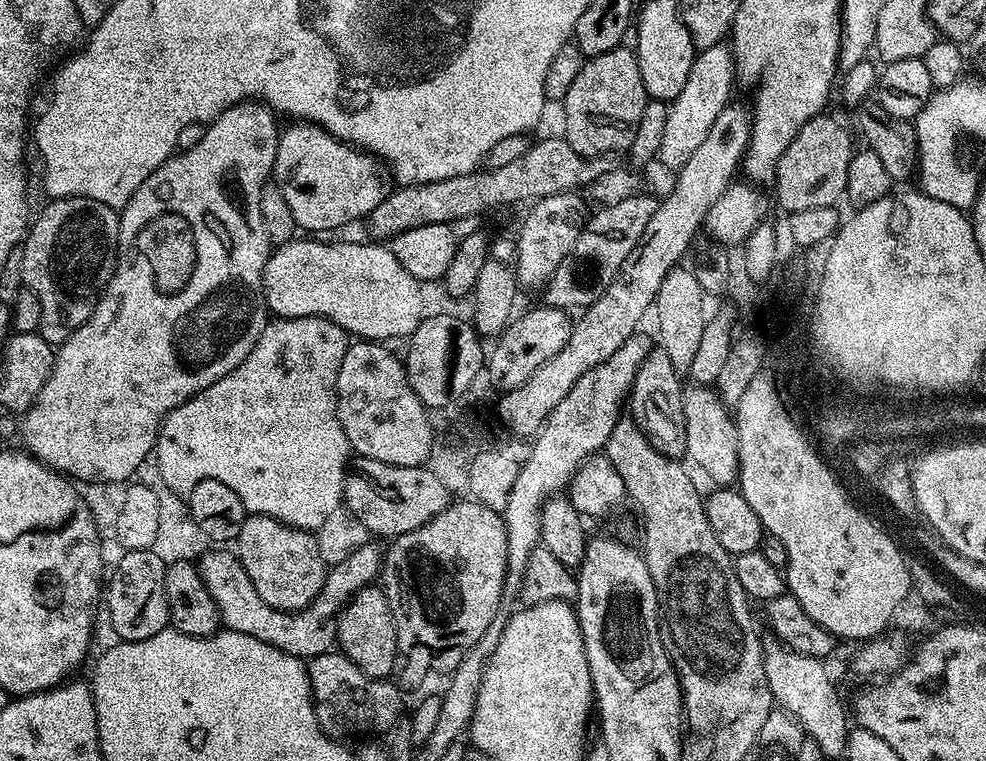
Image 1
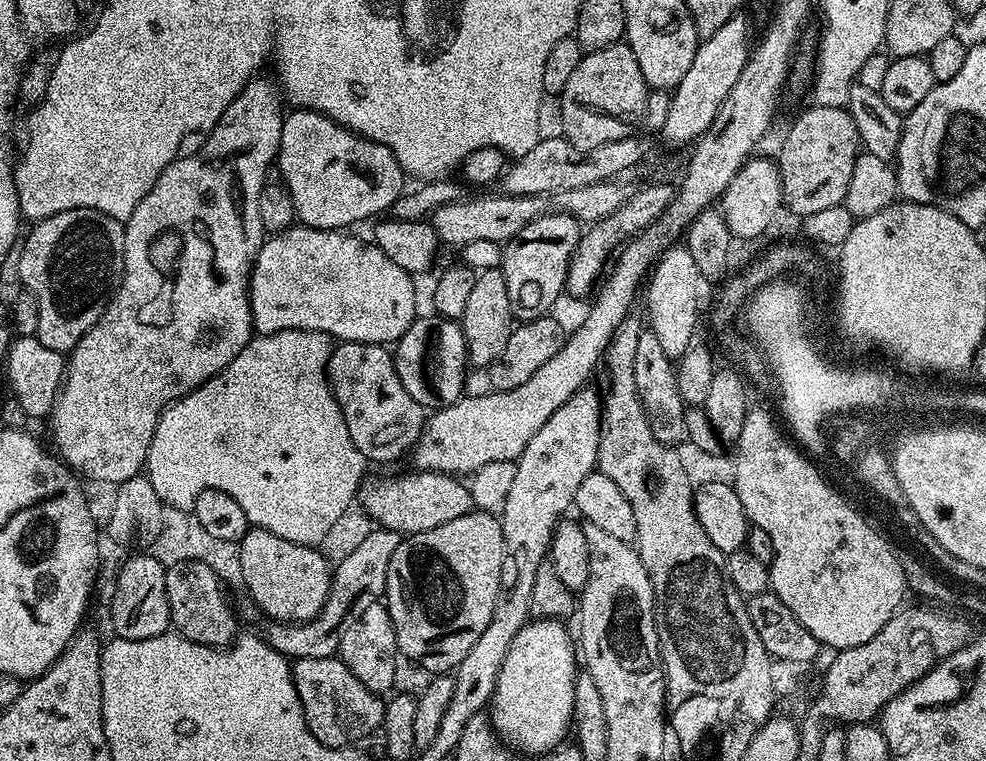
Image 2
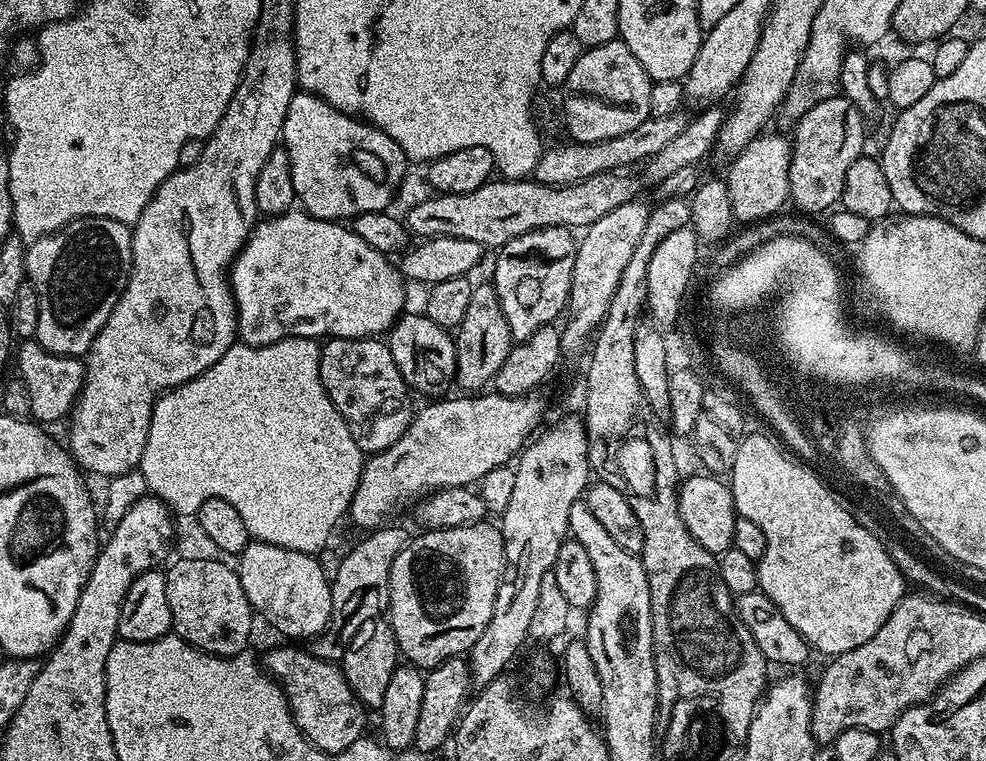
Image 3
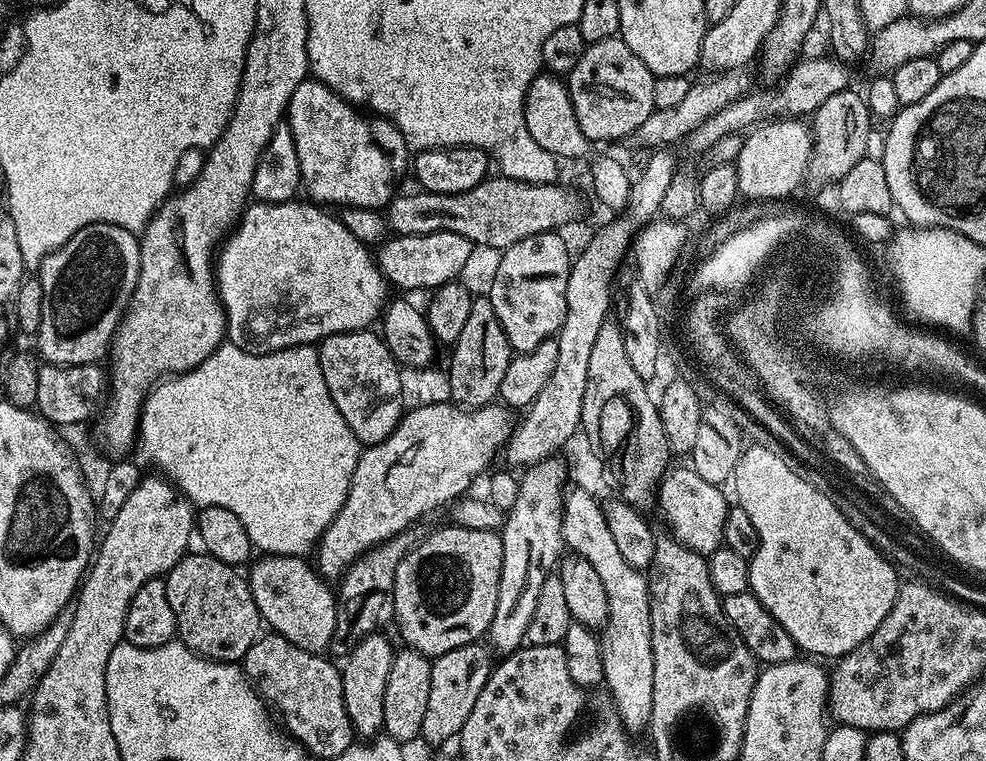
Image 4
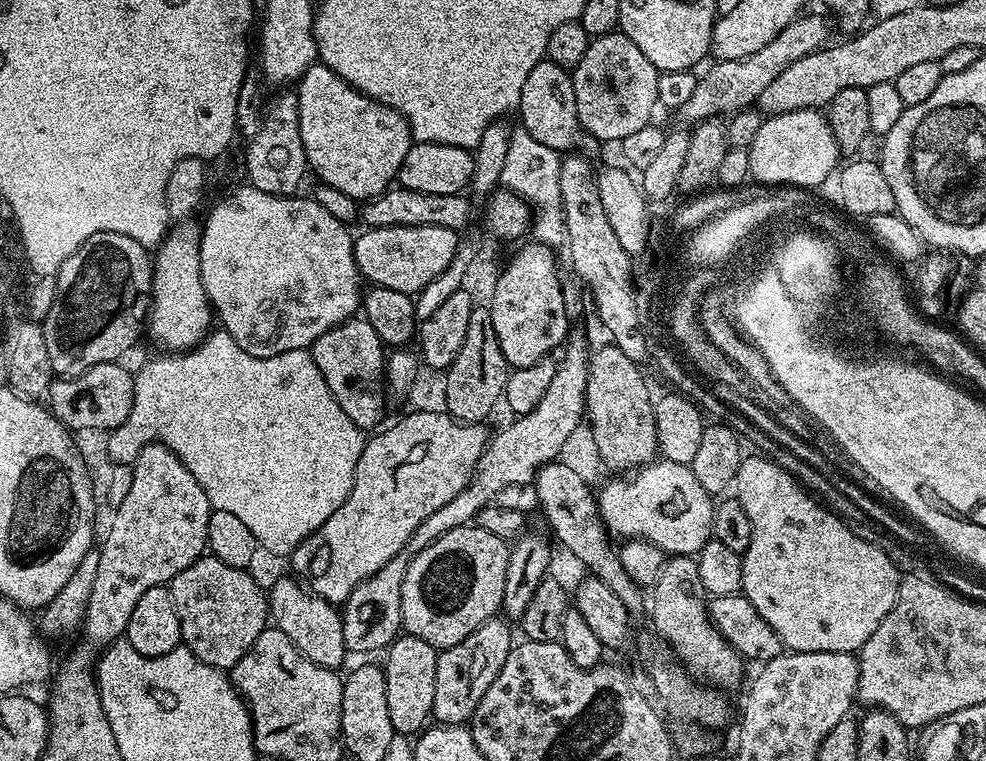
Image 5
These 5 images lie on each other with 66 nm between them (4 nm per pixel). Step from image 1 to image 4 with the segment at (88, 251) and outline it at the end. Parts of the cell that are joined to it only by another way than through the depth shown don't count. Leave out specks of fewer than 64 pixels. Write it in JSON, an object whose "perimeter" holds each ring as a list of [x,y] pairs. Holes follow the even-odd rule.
{"perimeter":[[[91,224],[82,230],[78,230],[61,248],[55,248],[49,252],[40,262],[38,269],[38,279],[42,286],[42,322],[40,328],[34,333],[34,340],[40,347],[39,355],[43,357],[49,364],[63,364],[65,368],[70,366],[78,366],[79,364],[95,364],[103,361],[109,355],[112,336],[118,330],[121,318],[124,317],[128,310],[128,305],[132,302],[132,295],[136,289],[138,282],[138,272],[140,270],[140,242],[137,233],[126,230],[122,226],[114,226],[113,224]]]}

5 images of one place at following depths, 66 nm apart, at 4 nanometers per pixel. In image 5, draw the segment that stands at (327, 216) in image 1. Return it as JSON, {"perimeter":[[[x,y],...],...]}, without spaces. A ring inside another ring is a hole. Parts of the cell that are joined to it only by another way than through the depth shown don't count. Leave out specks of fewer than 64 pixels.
{"perimeter":[[[312,64],[304,71],[295,89],[298,98],[298,122],[302,146],[306,150],[309,169],[316,171],[316,180],[334,186],[342,194],[350,194],[357,202],[367,202],[380,196],[397,179],[403,159],[413,146],[412,128],[402,113],[377,100],[364,96],[350,87],[341,76],[334,74],[325,64]]]}

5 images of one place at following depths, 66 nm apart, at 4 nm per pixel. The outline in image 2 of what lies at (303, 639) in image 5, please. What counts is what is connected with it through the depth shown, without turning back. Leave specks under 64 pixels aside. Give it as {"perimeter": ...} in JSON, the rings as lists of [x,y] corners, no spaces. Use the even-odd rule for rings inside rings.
{"perimeter":[[[249,527],[238,542],[238,568],[239,564],[240,576],[253,602],[269,616],[269,621],[303,624],[306,620],[313,620],[324,608],[332,574],[330,564],[315,547],[286,542],[286,538],[270,534],[270,530]]]}

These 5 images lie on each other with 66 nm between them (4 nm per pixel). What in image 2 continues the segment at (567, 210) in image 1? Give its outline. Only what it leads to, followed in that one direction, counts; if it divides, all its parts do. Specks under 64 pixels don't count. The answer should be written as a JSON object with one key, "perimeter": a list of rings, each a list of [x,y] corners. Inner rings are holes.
{"perimeter":[[[549,210],[532,220],[513,240],[502,248],[502,271],[506,278],[506,294],[510,294],[512,314],[517,321],[536,320],[553,310],[556,299],[566,292],[568,260],[574,254],[582,235],[581,221],[566,212]]]}

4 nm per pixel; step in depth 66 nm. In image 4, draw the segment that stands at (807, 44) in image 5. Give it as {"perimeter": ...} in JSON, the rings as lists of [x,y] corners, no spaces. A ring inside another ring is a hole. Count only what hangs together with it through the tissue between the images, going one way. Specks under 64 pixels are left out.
{"perimeter":[[[747,67],[731,68],[725,72],[701,75],[701,80],[693,79],[690,90],[683,96],[682,102],[678,102],[678,106],[655,109],[650,114],[650,118],[646,118],[646,122],[642,122],[642,126],[638,126],[638,130],[632,132],[631,143],[641,144],[642,147],[648,148],[647,150],[676,146],[679,140],[681,143],[706,118],[710,118],[711,115],[718,114],[718,110],[730,106],[730,102],[743,100],[745,96],[749,95],[753,85],[751,86],[752,76],[748,71]]]}

